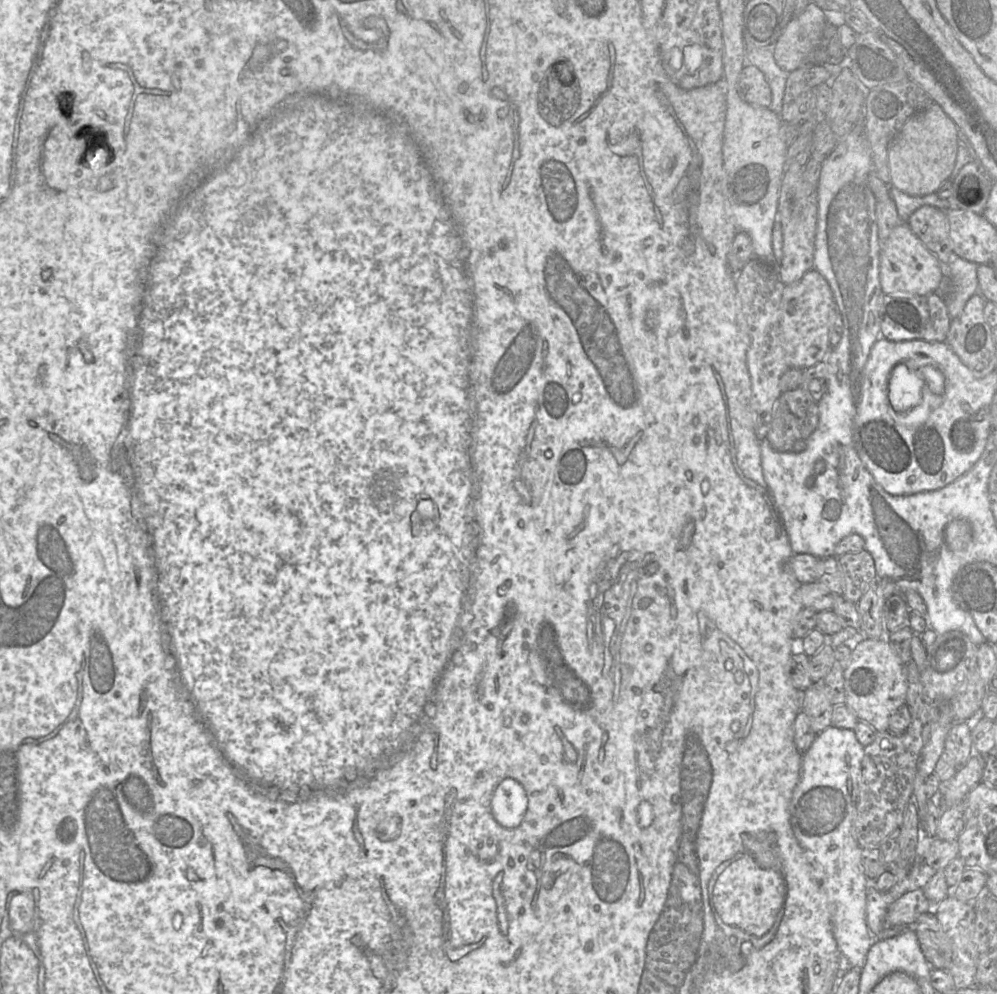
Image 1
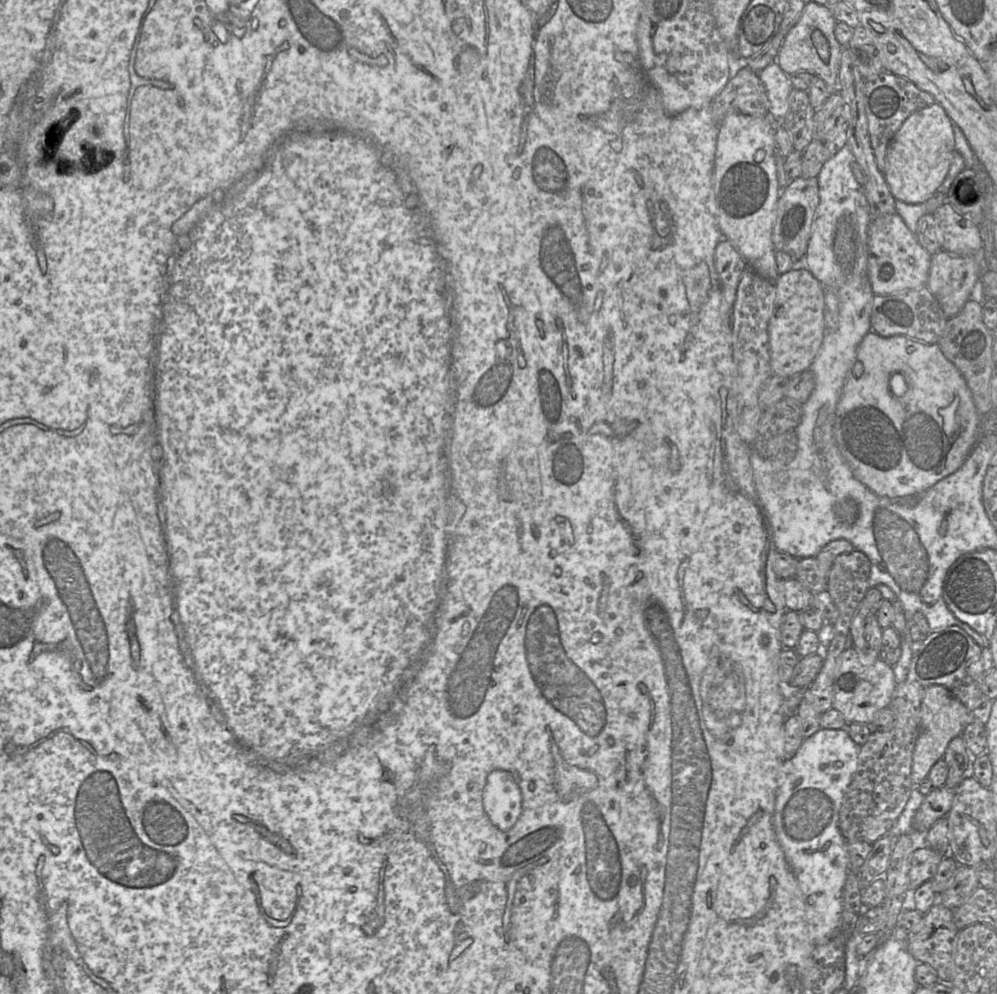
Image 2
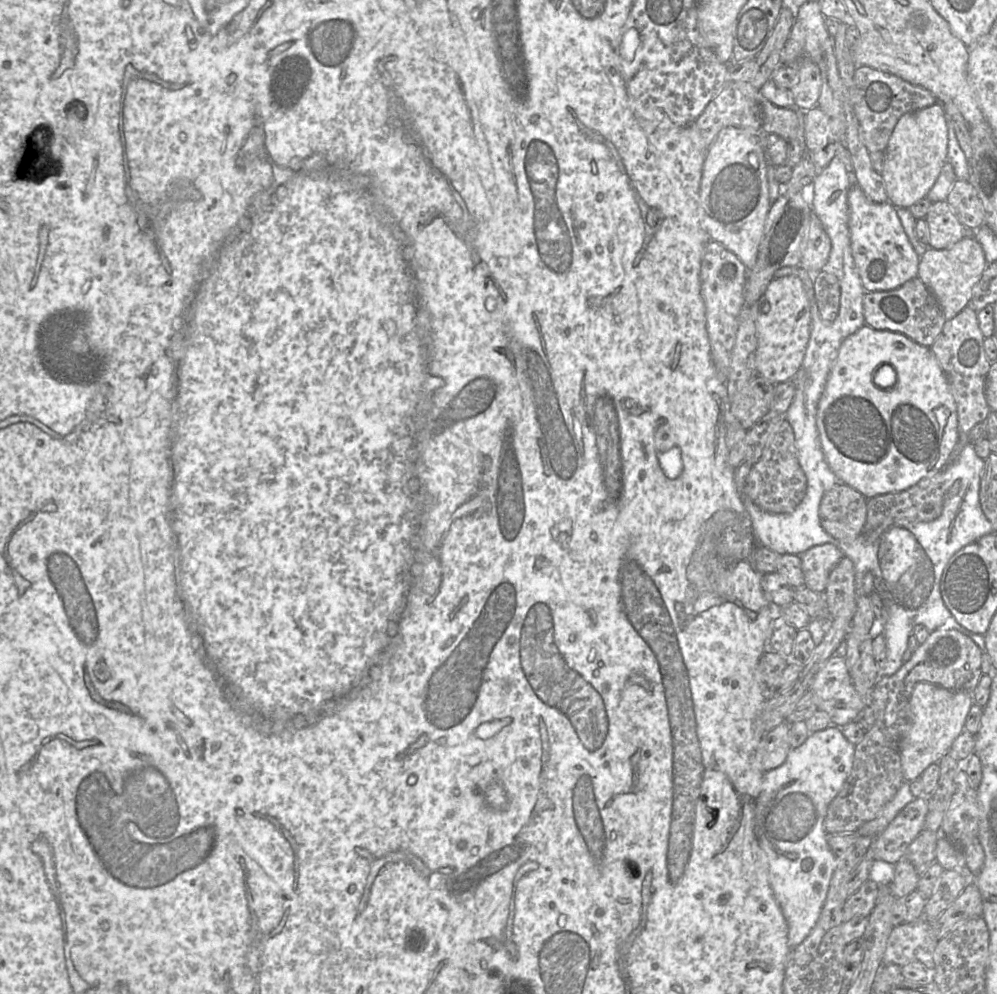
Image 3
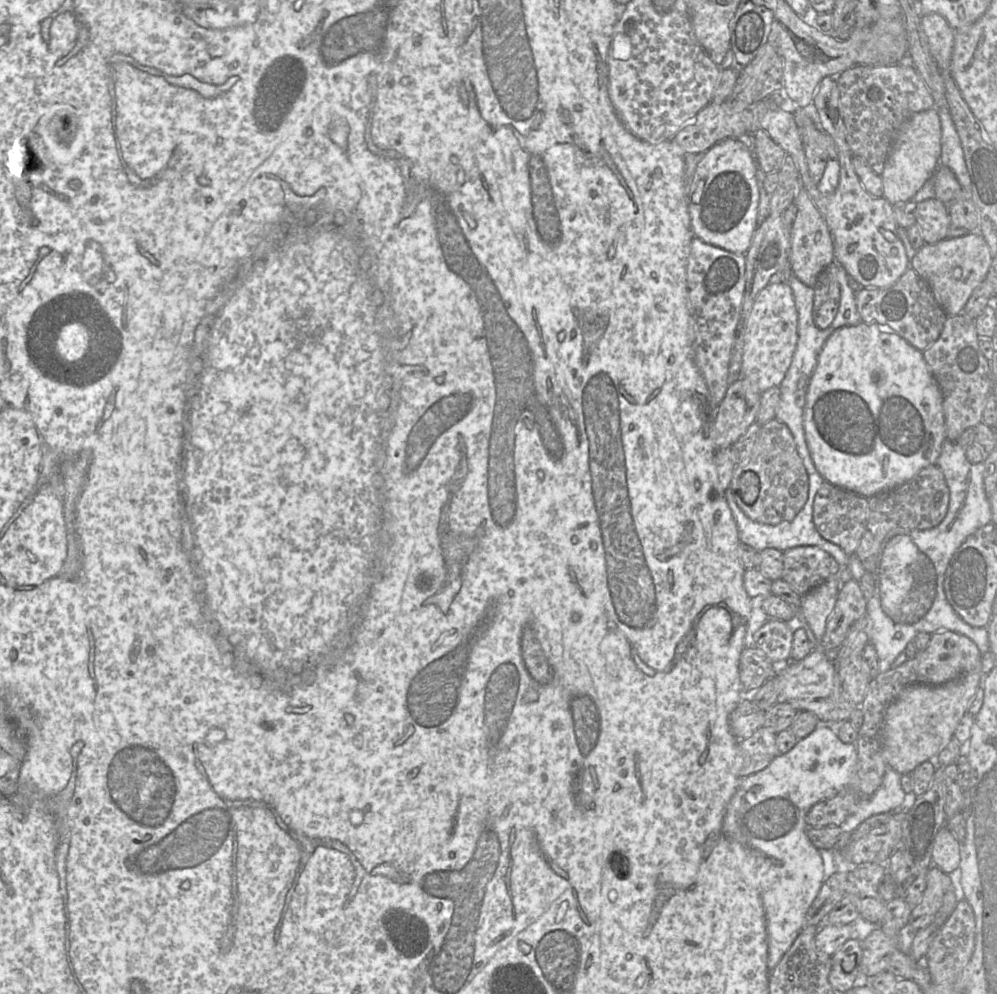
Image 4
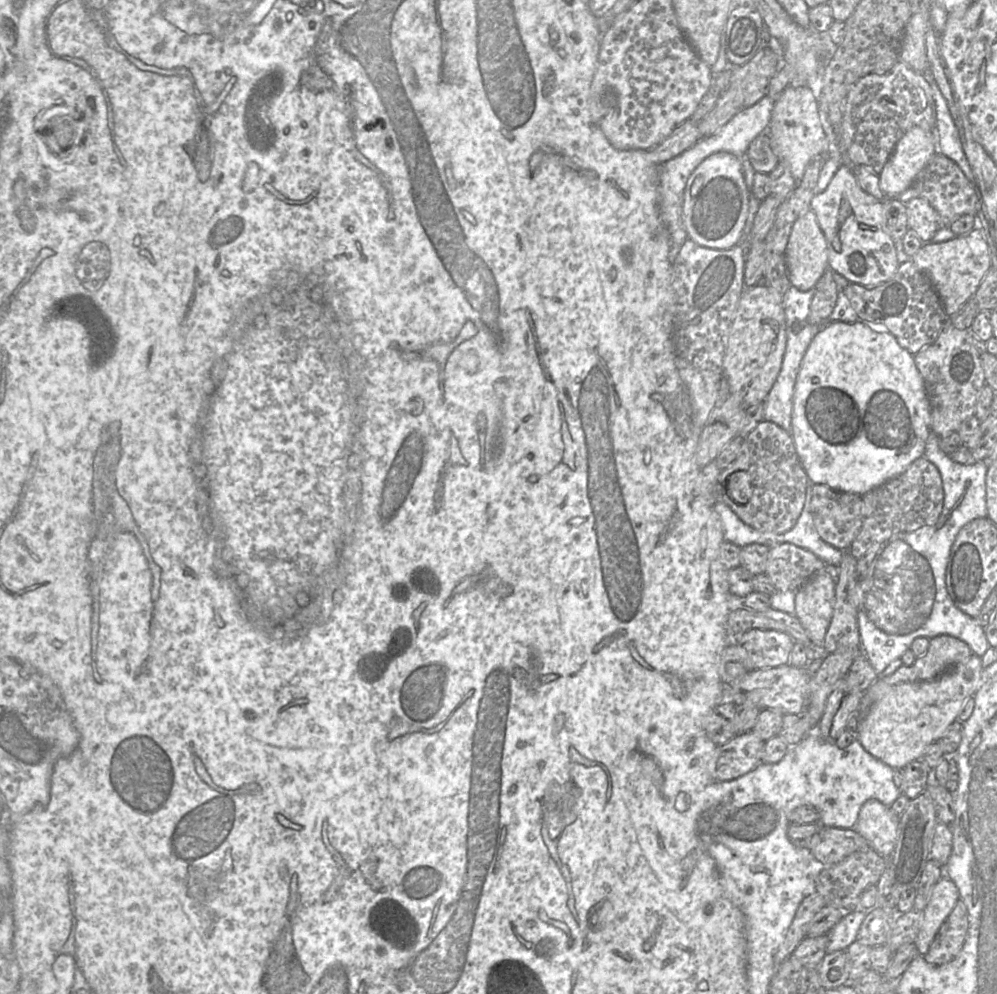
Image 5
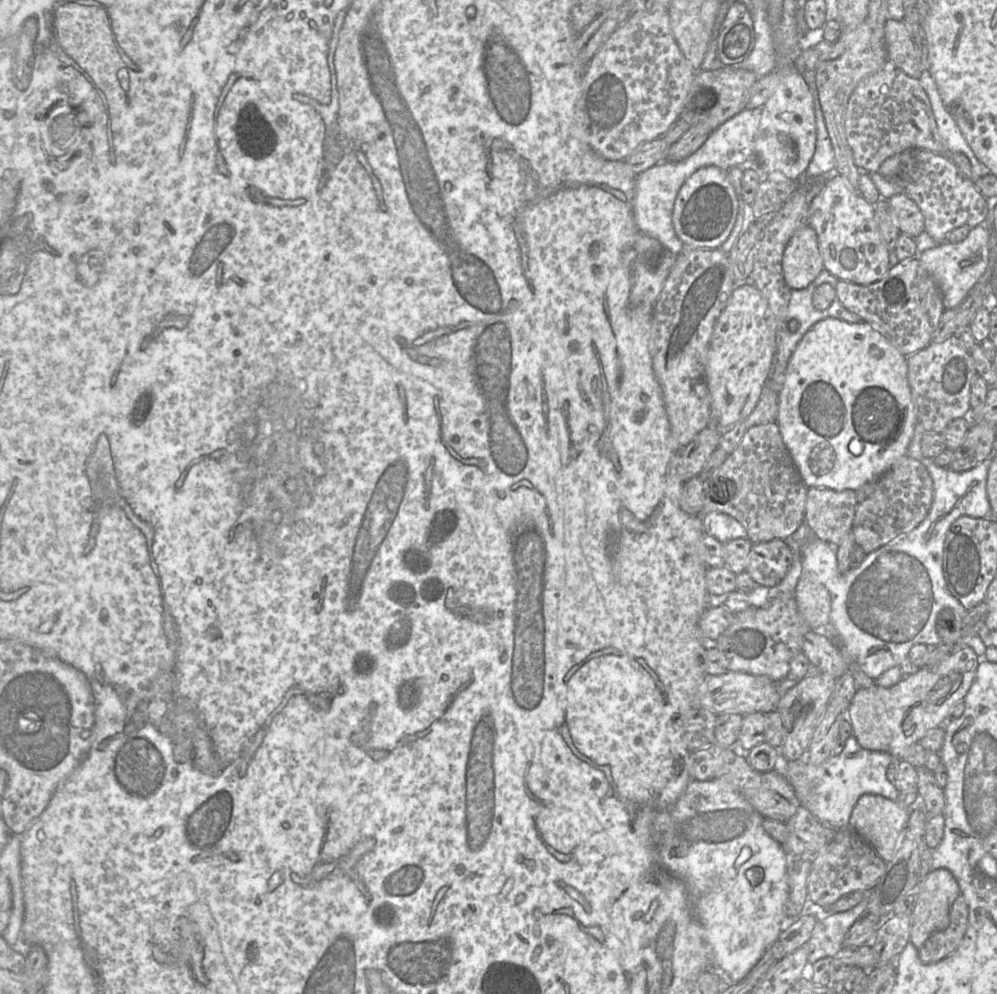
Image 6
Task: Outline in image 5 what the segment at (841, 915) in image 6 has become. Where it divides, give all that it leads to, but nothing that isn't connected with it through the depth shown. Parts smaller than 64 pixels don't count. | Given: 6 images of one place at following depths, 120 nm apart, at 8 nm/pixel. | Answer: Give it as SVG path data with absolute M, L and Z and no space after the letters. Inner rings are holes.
M868 910L845 912L839 922L827 933L827 953L846 950L857 939L859 928Z

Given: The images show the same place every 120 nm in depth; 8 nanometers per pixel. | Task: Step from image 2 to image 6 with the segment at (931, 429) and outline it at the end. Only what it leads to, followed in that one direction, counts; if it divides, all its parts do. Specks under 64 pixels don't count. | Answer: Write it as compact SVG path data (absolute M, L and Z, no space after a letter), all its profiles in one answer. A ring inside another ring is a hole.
M826 318L817 322L804 335L788 362L785 381L779 394L779 409L776 423L795 467L808 488L819 487L834 491L843 491L846 489L857 491L866 483L885 473L896 460L906 455L917 423L907 373L907 356L900 353L871 324L848 323L836 318Z

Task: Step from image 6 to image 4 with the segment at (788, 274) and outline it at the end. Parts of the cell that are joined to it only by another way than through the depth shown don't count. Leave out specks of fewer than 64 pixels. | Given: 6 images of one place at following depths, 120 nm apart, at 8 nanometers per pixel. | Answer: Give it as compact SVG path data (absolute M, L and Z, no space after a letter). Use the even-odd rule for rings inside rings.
M804 189L797 191L793 202L797 213L790 229L789 265L802 283L814 287L822 270L834 261L833 239L823 215Z

